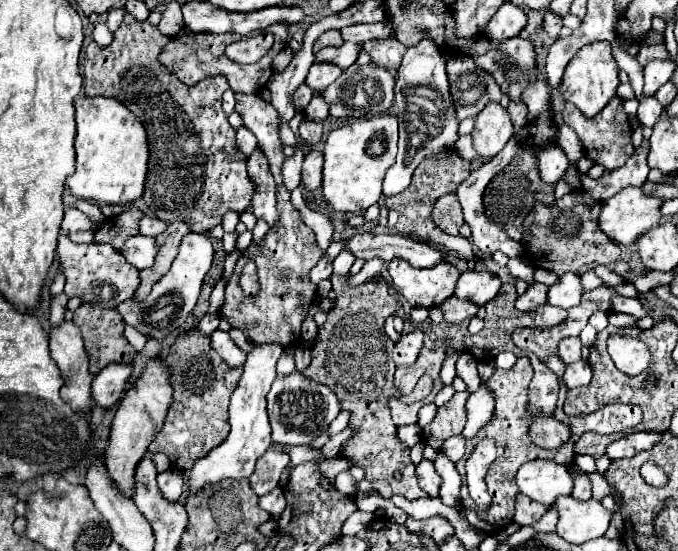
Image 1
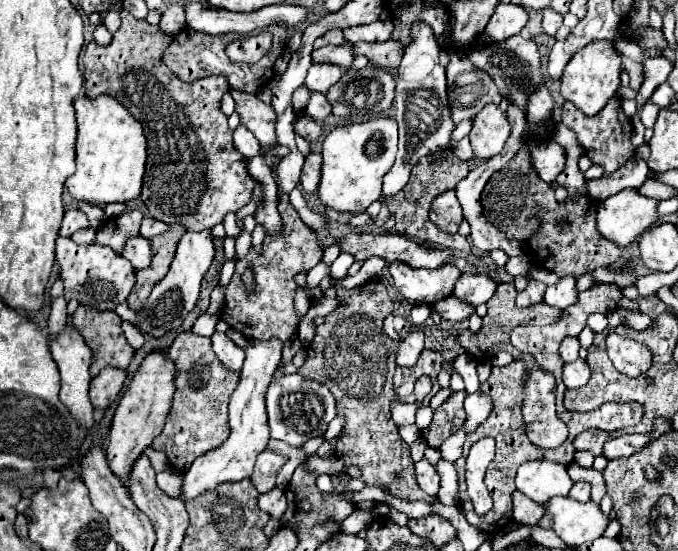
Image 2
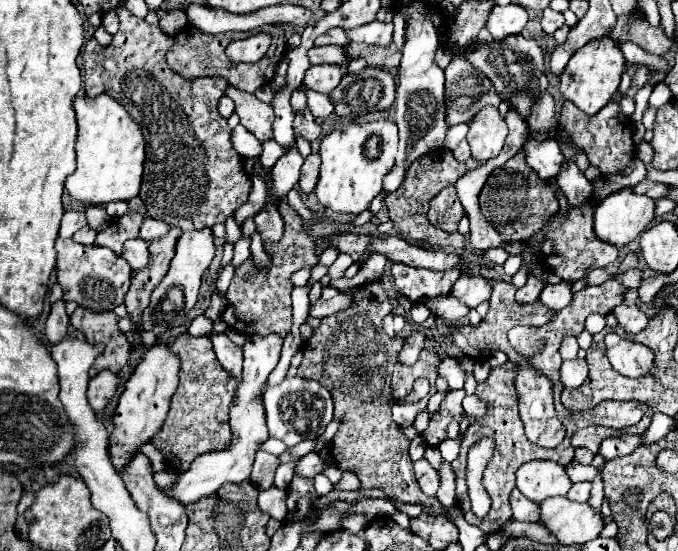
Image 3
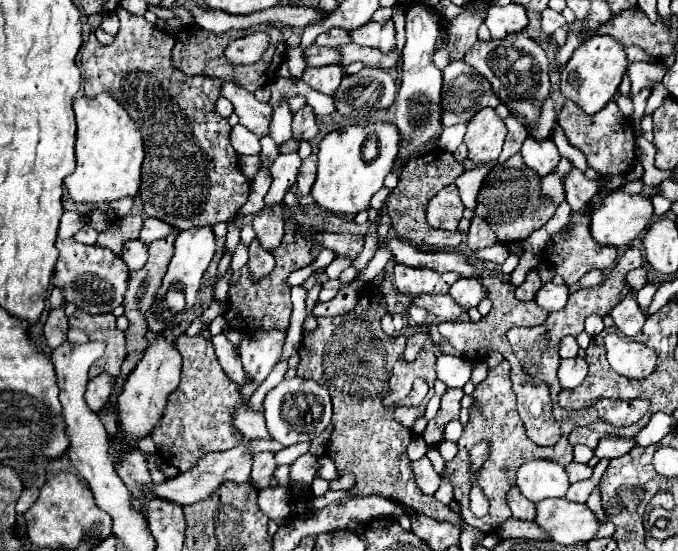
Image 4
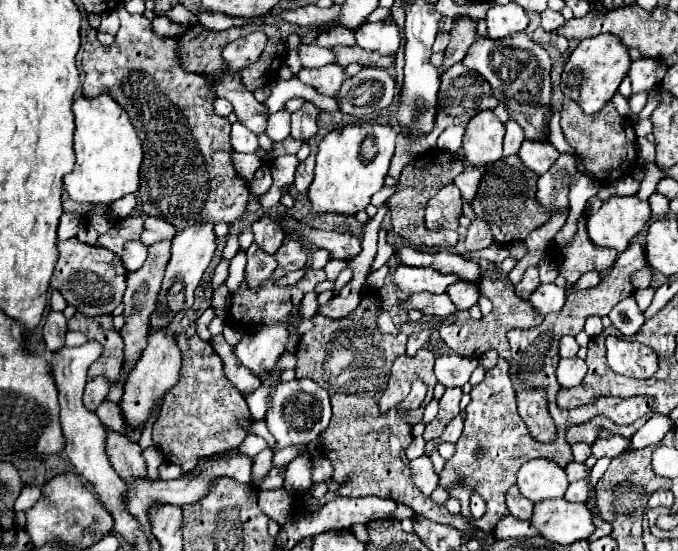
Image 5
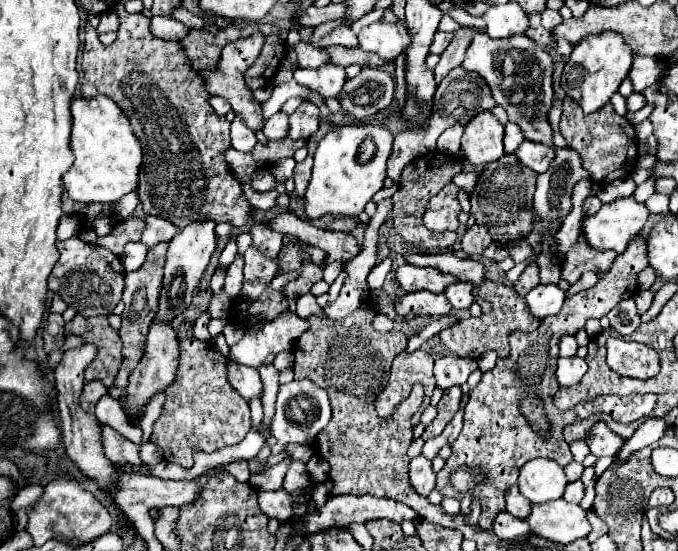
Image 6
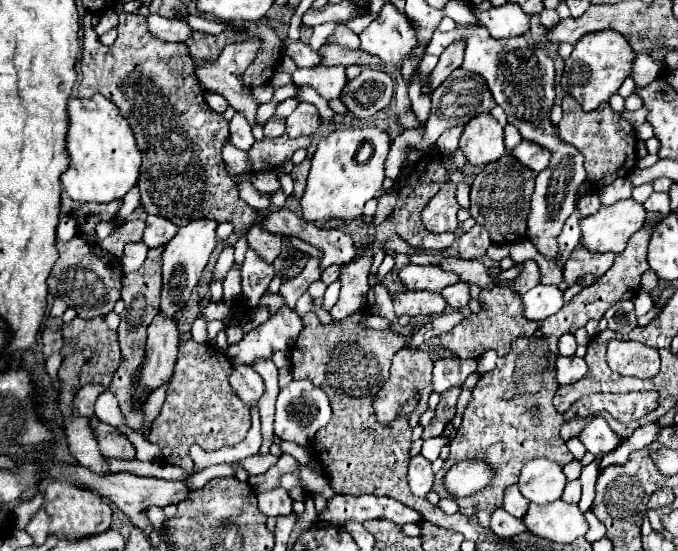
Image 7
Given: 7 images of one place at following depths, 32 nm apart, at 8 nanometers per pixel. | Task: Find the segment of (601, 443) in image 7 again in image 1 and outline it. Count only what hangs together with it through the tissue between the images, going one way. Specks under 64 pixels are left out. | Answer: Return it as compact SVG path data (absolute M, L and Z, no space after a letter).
M632 432L632 434L612 442L606 450L606 456L612 458L612 460L632 458L638 452L654 448L660 440L662 440L662 434L656 434L656 432Z

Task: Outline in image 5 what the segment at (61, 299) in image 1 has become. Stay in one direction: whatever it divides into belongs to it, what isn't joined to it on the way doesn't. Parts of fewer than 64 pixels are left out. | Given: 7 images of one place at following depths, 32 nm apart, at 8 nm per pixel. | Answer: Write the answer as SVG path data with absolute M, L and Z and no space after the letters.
M50 312L44 324L44 340L46 340L46 350L56 350L60 346L64 346L64 338L66 338L66 318L62 312Z

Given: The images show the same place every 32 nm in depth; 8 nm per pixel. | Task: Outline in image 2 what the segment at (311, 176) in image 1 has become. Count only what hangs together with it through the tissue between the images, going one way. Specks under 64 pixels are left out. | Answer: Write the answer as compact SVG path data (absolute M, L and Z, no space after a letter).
M310 152L306 156L304 168L302 168L302 190L304 192L314 192L320 184L320 168L322 168L322 154L320 152Z

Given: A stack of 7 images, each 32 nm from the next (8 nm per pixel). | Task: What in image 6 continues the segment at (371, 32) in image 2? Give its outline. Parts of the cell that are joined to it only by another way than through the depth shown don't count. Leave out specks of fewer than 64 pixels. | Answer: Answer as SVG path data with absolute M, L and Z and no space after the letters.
M388 8L384 18L366 26L358 34L358 46L366 52L376 52L386 60L396 60L400 52L410 44L410 36L406 32L406 26L392 14Z

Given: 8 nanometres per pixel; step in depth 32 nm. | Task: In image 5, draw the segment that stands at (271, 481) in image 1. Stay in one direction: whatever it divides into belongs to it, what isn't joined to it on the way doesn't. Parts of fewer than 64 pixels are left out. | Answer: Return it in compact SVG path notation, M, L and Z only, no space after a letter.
M262 450L260 454L254 456L251 476L255 481L264 479L268 472L274 468L274 464L272 464L272 456L274 456L272 450Z

